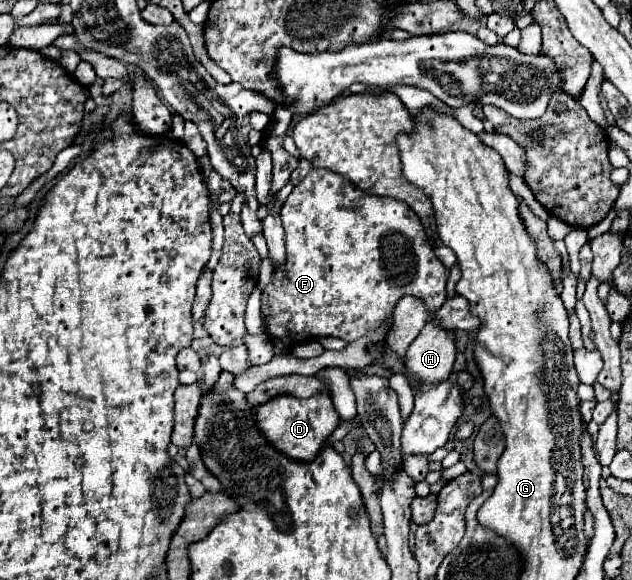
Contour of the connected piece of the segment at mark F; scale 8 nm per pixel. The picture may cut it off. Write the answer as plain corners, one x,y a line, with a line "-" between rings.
312,169
284,201
282,223
286,261
262,291
262,319
270,339
282,341
288,349
320,337
356,341
384,319
394,321
394,307
404,295
438,301
438,307
446,299
448,269
434,255
420,217
404,201
374,197
334,171

